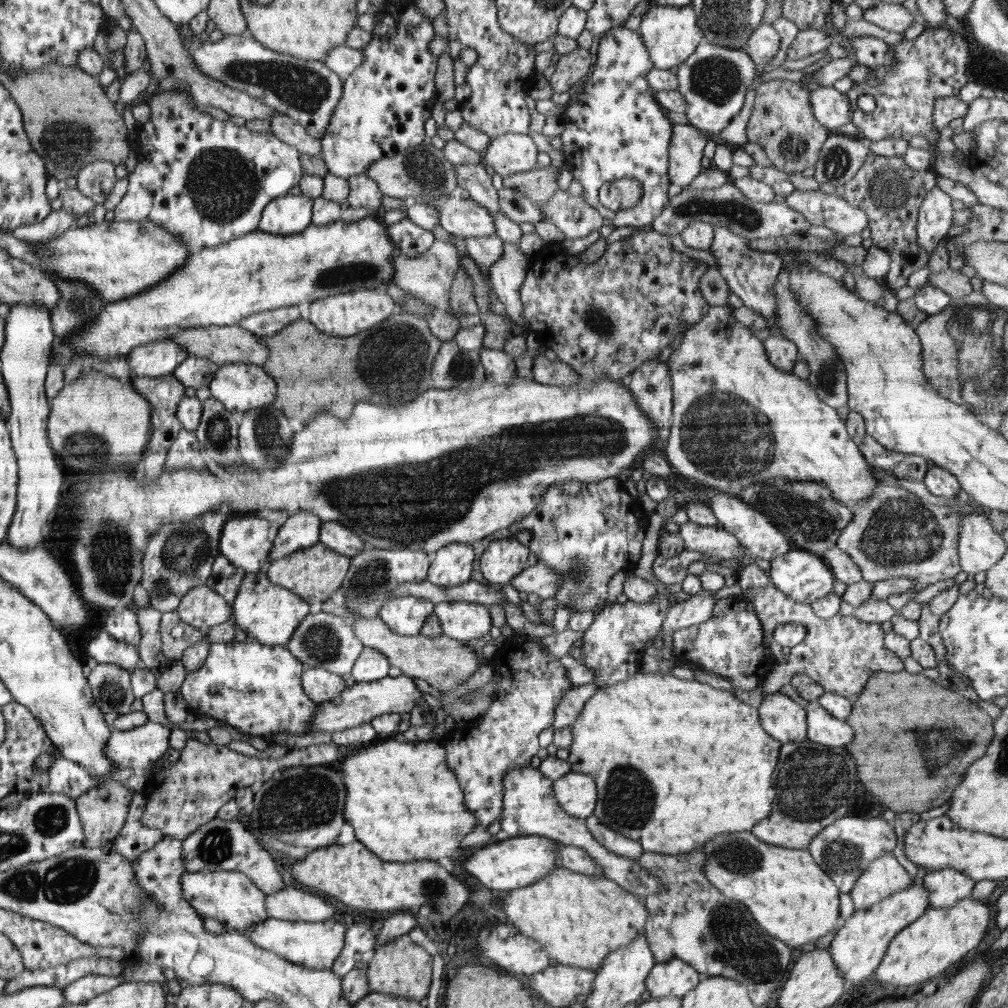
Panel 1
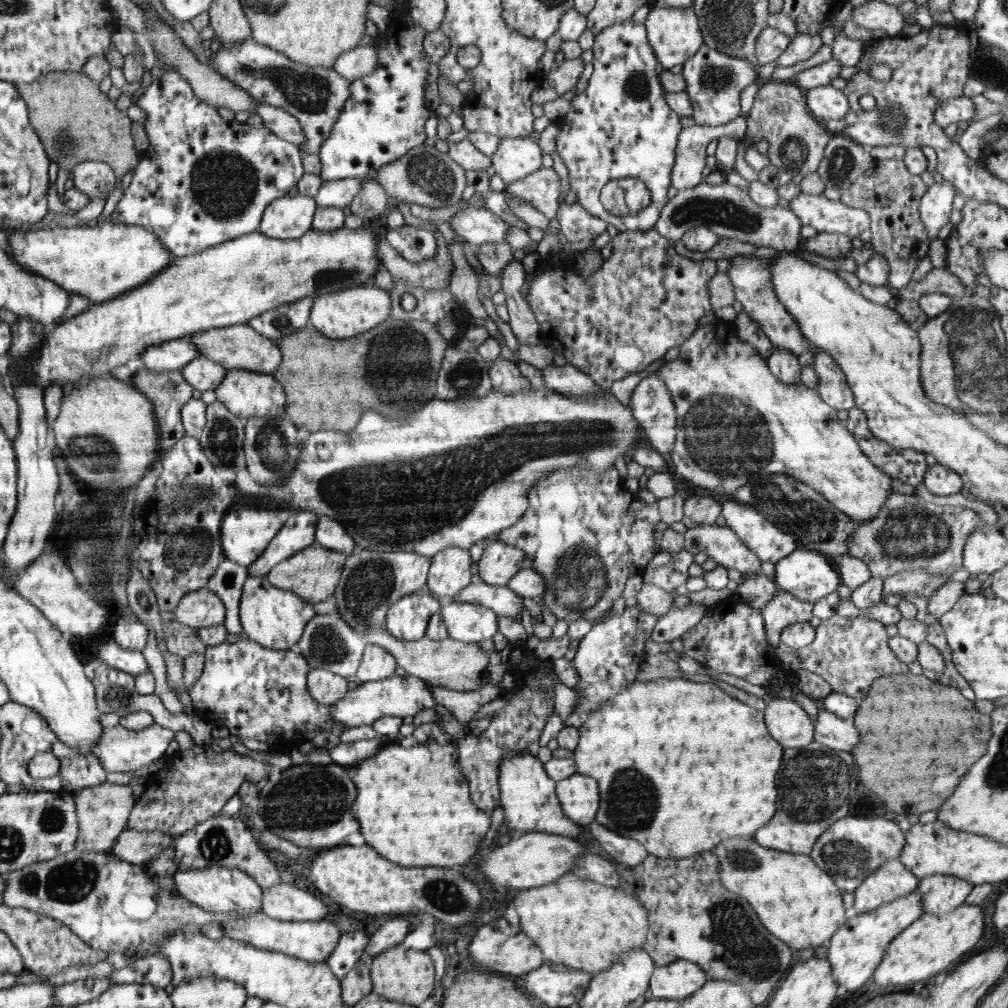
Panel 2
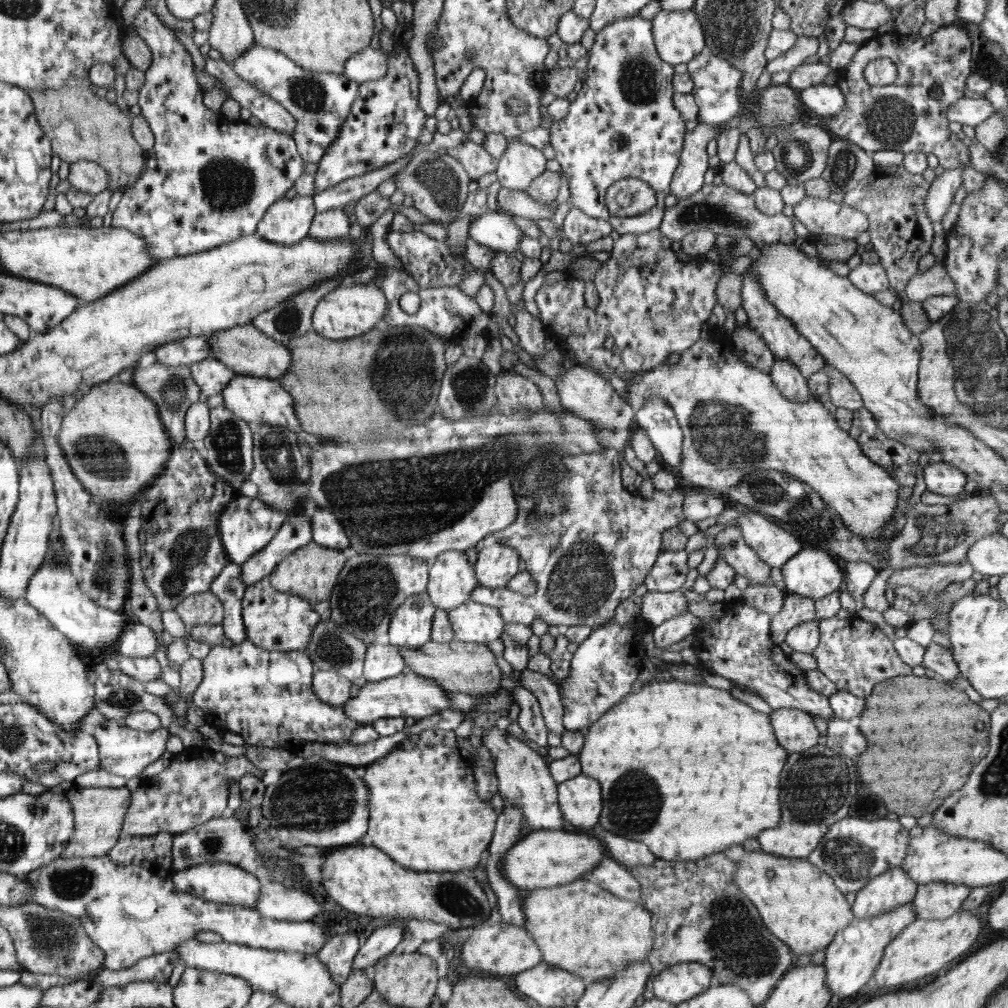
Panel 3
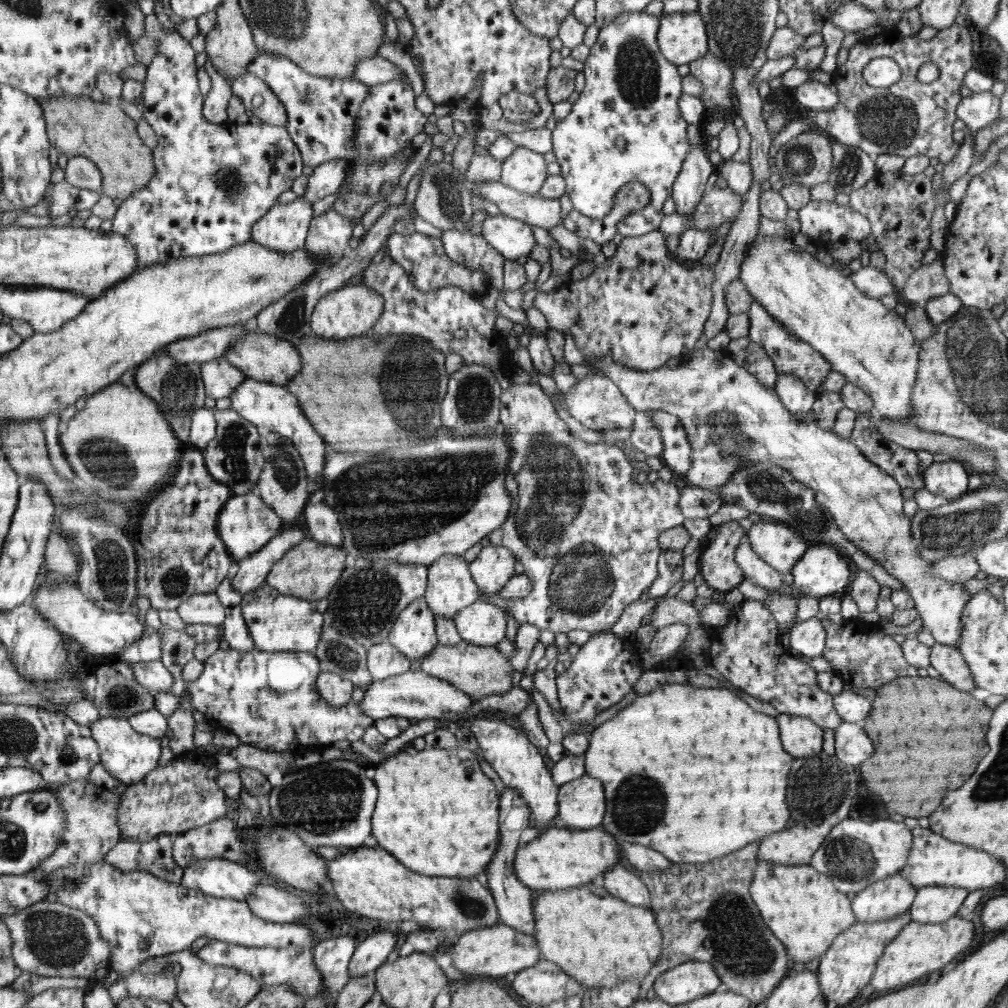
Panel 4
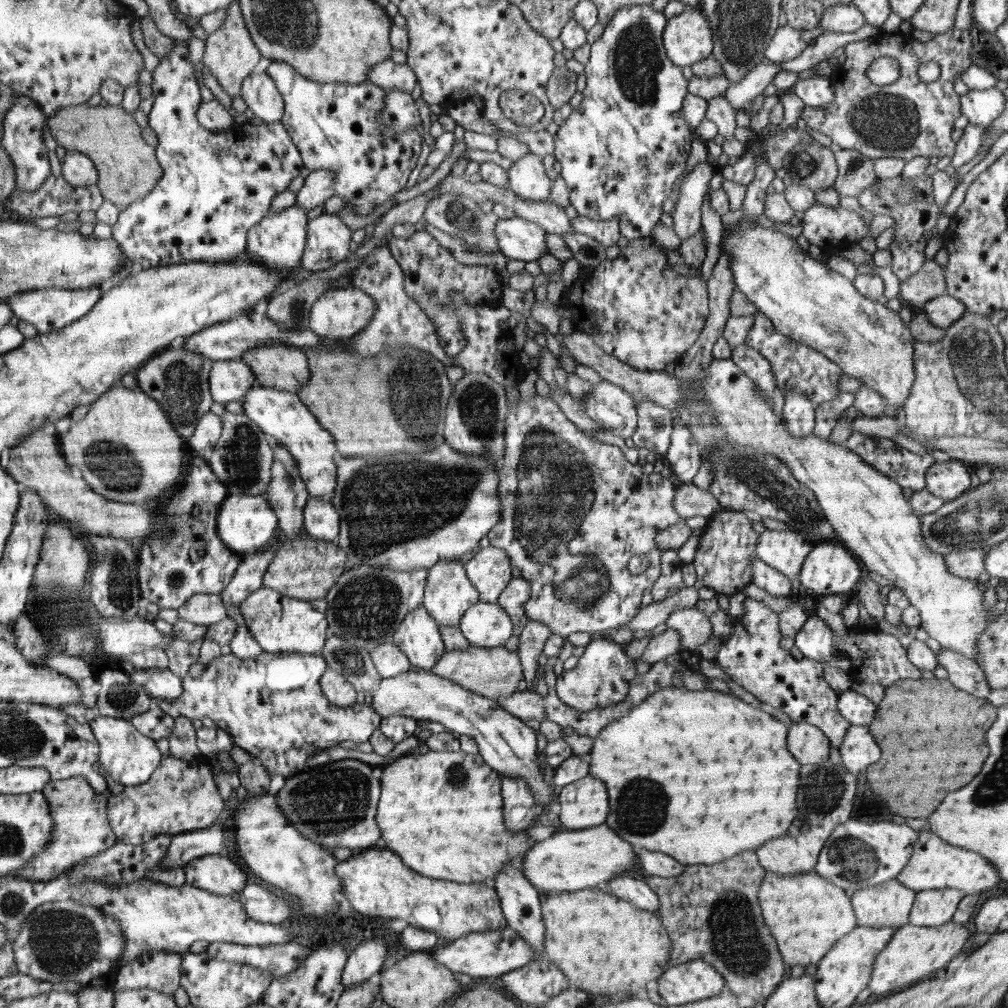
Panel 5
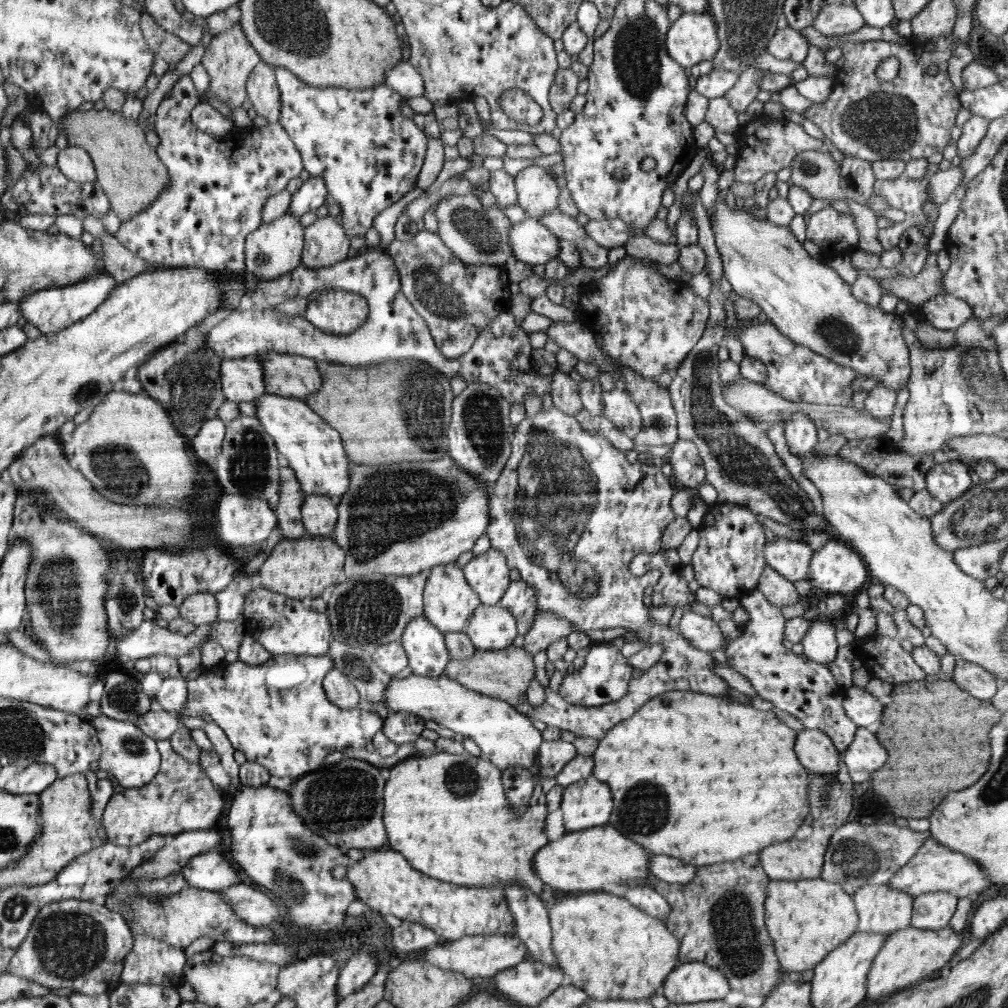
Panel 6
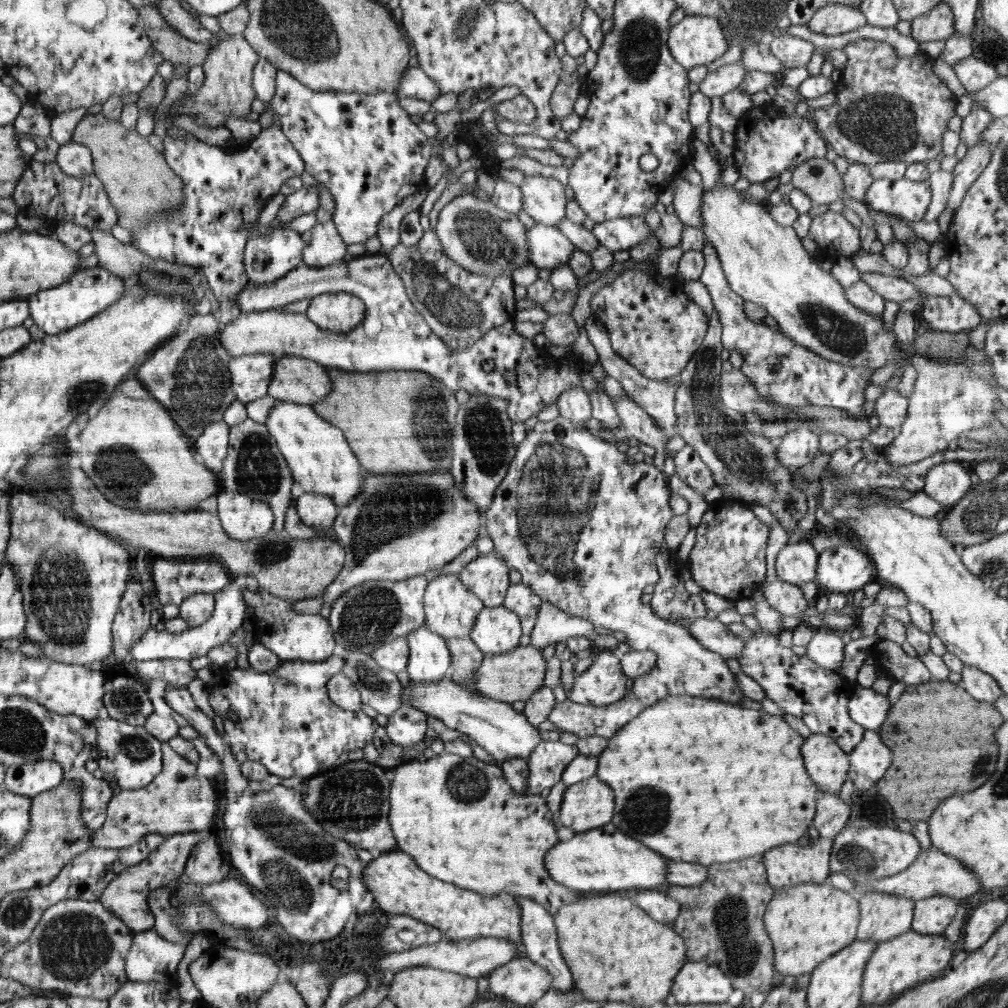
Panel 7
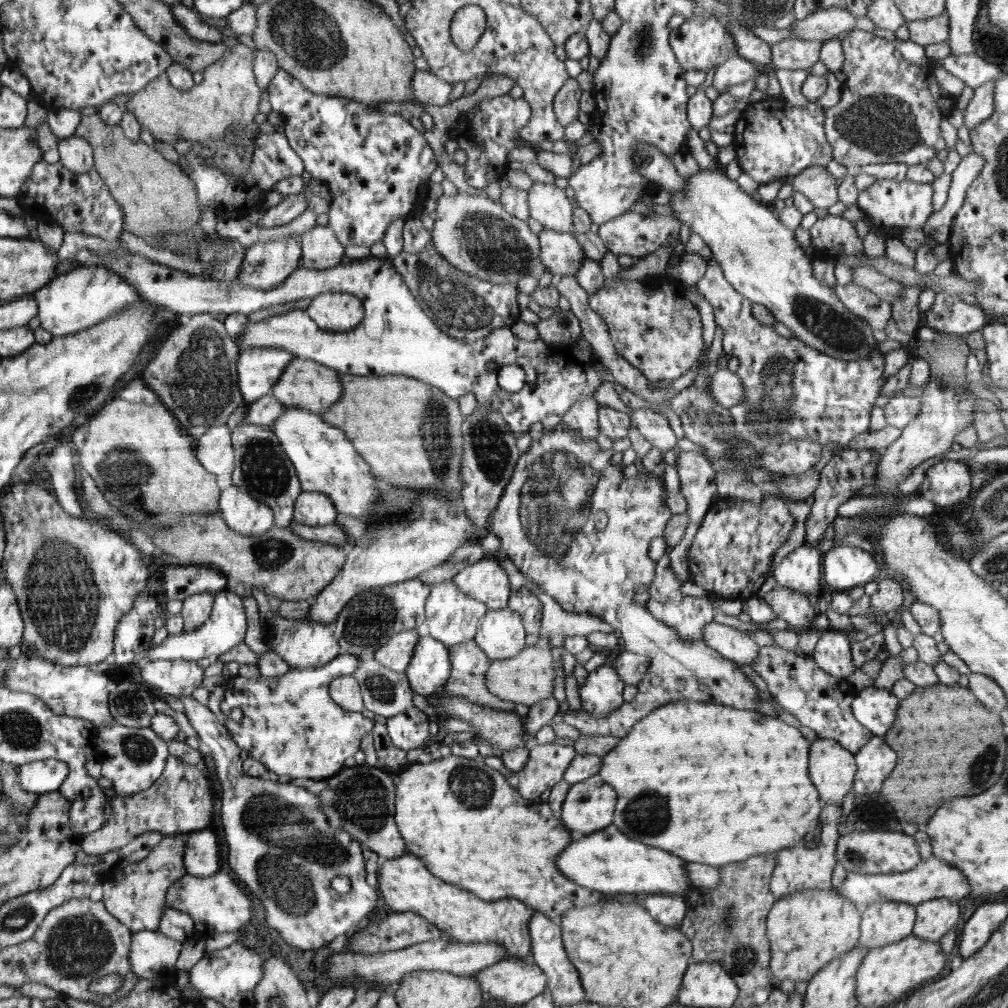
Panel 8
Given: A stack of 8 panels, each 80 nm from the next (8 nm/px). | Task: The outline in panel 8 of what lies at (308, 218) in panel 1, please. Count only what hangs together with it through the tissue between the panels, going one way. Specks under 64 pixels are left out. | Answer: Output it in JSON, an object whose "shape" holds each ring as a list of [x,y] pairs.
{"shape":[[[297,236],[255,242],[245,249],[244,262],[236,282],[262,292],[280,288],[301,265],[302,254],[304,250]]]}

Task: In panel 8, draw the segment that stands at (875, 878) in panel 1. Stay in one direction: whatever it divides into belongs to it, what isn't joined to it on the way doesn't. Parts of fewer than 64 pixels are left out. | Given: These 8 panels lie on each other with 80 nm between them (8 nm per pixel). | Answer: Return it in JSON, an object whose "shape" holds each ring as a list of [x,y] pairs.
{"shape":[[[876,902],[861,913],[858,946],[868,950],[885,947],[913,934],[915,906],[898,902]]]}

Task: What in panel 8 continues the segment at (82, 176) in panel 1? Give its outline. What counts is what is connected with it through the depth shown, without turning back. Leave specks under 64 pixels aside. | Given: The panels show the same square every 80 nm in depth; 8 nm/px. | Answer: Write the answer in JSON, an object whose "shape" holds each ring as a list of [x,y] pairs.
{"shape":[[[75,134],[58,143],[59,162],[72,172],[84,173],[93,169],[93,147],[88,140]]]}

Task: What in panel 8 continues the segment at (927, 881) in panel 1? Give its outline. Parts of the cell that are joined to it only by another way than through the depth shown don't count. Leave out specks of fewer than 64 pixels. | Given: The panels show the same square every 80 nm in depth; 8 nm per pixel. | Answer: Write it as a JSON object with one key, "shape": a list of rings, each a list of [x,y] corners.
{"shape":[[[949,899],[928,900],[915,906],[915,910],[913,934],[928,942],[939,941],[960,918],[957,902]]]}

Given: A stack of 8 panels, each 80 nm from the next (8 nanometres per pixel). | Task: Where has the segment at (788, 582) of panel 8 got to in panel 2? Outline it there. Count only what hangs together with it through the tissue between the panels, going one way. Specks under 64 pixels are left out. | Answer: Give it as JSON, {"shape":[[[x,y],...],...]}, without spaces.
{"shape":[[[722,500],[721,514],[724,520],[726,520],[725,526],[731,528],[736,533],[736,536],[756,554],[761,562],[776,564],[796,550],[796,540],[791,535],[784,533],[780,528],[776,527],[774,523],[764,518],[752,506],[739,503],[735,500]]]}

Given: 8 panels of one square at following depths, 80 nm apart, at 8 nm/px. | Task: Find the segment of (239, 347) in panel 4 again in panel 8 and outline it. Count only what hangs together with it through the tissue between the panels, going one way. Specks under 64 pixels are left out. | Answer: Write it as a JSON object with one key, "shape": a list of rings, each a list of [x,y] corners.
{"shape":[[[297,358],[286,368],[270,394],[286,407],[308,409],[320,415],[322,411],[333,407],[333,404],[341,399],[342,385],[339,374],[333,369],[314,360]]]}

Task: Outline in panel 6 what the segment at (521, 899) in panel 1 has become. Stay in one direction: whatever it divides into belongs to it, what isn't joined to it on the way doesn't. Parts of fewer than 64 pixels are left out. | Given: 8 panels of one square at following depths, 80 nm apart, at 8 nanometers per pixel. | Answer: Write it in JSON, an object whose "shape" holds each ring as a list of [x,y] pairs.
{"shape":[[[569,893],[548,908],[552,929],[552,948],[557,966],[566,974],[567,983],[583,990],[588,998],[603,1000],[644,1000],[652,997],[673,968],[678,966],[678,939],[669,931],[665,921],[634,907],[628,900],[610,893]]]}

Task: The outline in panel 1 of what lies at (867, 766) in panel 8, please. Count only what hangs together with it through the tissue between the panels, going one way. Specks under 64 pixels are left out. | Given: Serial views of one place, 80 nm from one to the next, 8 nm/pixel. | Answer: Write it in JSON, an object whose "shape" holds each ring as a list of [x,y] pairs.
{"shape":[[[817,699],[808,701],[806,709],[806,736],[810,741],[826,747],[846,746],[854,738],[854,730],[834,718]]]}

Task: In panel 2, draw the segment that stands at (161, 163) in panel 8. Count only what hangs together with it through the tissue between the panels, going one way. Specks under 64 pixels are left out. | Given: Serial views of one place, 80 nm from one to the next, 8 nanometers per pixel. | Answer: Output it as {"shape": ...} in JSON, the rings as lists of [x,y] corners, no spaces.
{"shape":[[[66,71],[34,83],[14,84],[28,103],[30,121],[49,159],[59,168],[72,169],[78,163],[102,161],[110,165],[116,176],[123,177],[138,165],[134,140],[130,134],[130,118],[114,108],[106,94],[100,94],[99,82],[83,72]]]}

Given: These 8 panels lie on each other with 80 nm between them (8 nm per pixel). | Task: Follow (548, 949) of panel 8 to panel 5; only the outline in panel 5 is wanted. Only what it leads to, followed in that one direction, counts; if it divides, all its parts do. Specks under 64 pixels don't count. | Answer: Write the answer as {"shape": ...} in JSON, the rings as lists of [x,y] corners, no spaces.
{"shape":[[[507,864],[502,872],[495,876],[494,880],[490,880],[492,886],[496,888],[500,905],[502,906],[502,914],[507,920],[507,926],[516,929],[519,935],[526,940],[528,944],[535,950],[539,958],[546,958],[544,948],[544,931],[545,926],[542,920],[542,899],[537,888],[523,876],[523,872],[514,865]]]}

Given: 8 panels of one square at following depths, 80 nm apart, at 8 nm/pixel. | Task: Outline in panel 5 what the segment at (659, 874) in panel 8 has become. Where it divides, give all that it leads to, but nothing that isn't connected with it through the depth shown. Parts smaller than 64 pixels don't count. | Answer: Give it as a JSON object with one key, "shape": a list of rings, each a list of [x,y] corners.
{"shape":[[[606,823],[585,830],[567,829],[564,832],[556,832],[542,842],[536,842],[530,852],[523,856],[521,871],[534,888],[548,893],[596,887],[597,884],[608,883],[622,873],[641,874],[636,850],[632,850],[632,846],[634,845],[616,835]]]}

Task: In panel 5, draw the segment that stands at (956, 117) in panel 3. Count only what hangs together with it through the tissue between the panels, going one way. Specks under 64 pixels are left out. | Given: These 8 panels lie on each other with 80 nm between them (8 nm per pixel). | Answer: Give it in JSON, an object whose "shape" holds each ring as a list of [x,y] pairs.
{"shape":[[[992,87],[986,90],[969,90],[966,95],[961,96],[960,105],[961,114],[969,123],[986,129],[1002,115],[1006,99],[1002,91]]]}

